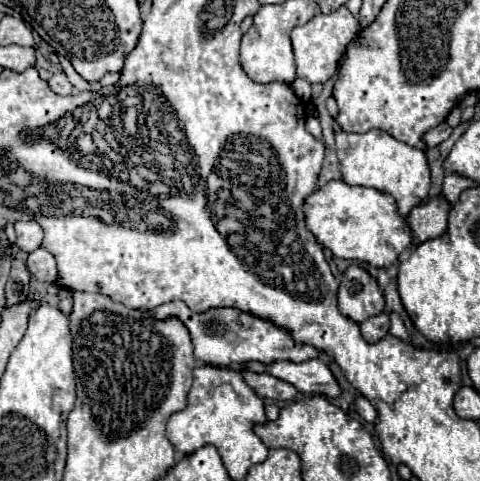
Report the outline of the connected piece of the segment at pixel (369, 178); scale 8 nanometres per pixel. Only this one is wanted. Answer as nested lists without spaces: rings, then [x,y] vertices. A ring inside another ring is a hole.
[[[368,130],[364,134],[336,134],[336,156],[340,160],[342,180],[354,186],[370,186],[396,200],[398,214],[406,216],[418,206],[430,190],[430,168],[422,150],[392,138],[384,130]]]

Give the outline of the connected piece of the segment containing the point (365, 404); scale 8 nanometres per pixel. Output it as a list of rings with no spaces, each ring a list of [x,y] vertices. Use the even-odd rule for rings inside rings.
[[[356,396],[356,398],[354,398],[354,404],[356,404],[358,414],[360,414],[366,422],[370,422],[370,424],[376,422],[376,410],[374,410],[374,406],[372,406],[364,396]]]

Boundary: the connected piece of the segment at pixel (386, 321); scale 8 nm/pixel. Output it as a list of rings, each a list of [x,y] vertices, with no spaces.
[[[382,312],[382,314],[378,314],[378,316],[372,316],[372,318],[364,320],[364,322],[360,324],[360,330],[362,330],[362,336],[364,336],[366,340],[370,340],[370,342],[380,340],[380,338],[386,336],[388,330],[390,330],[390,318],[388,318],[386,312]]]

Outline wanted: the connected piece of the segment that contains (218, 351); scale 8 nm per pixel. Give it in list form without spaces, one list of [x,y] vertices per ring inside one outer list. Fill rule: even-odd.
[[[174,300],[162,306],[156,306],[152,310],[142,310],[156,320],[166,320],[166,318],[178,318],[184,322],[192,336],[194,344],[194,356],[210,366],[216,364],[244,364],[246,360],[258,360],[262,364],[270,364],[274,360],[290,360],[290,362],[304,362],[310,358],[318,358],[318,350],[314,346],[296,342],[290,338],[286,330],[276,328],[274,324],[260,320],[256,316],[250,316],[246,312],[240,312],[236,308],[216,308],[208,310],[204,314],[192,312],[184,302]]]

